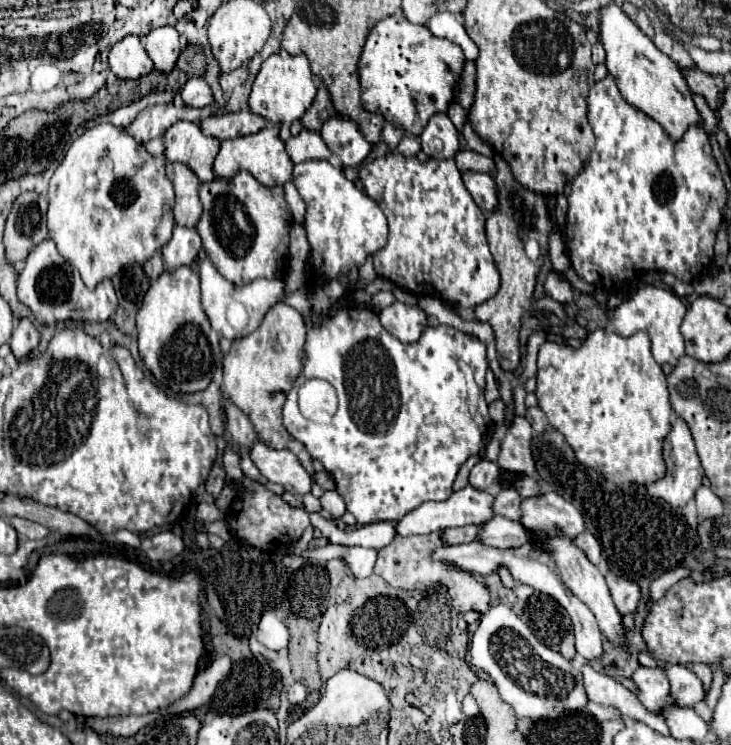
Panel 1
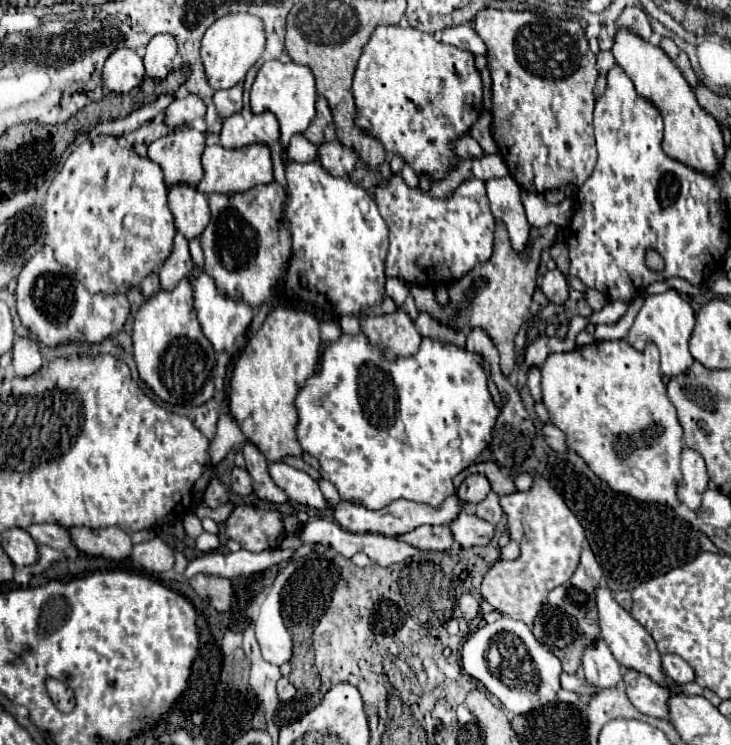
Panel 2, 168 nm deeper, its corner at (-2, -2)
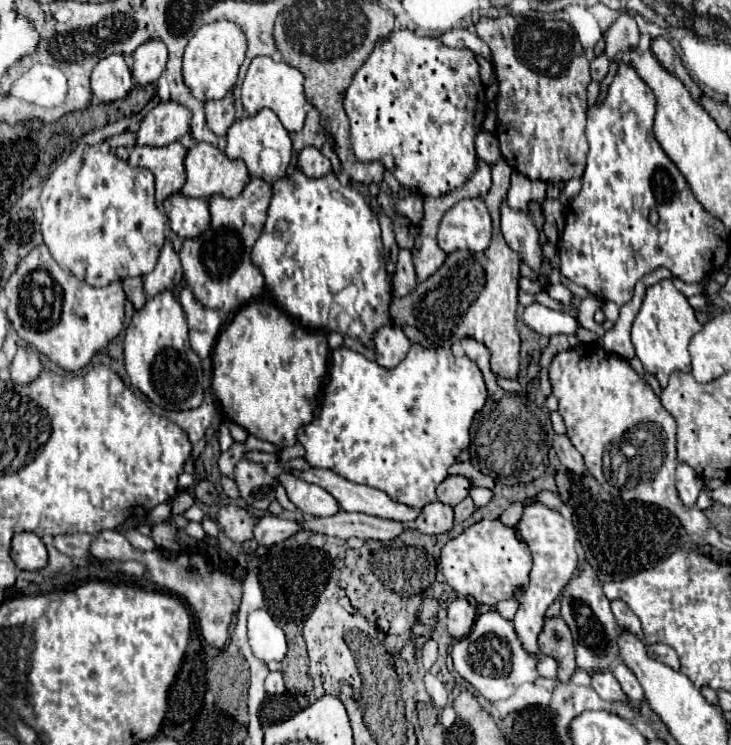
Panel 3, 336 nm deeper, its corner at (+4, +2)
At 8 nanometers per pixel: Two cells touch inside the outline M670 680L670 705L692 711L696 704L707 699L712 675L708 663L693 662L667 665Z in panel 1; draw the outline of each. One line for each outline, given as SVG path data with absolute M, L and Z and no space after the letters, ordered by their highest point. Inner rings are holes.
M693 662L688 664L681 663L680 666L685 666L686 668L688 668L688 670L693 671L693 673L695 673L696 676L698 676L701 682L703 682L703 684L705 685L706 691L709 690L709 687L711 686L712 682L712 675L708 663L702 662Z
M676 663L667 665L665 671L670 680L670 705L692 711L696 704L707 699L708 691L693 671Z

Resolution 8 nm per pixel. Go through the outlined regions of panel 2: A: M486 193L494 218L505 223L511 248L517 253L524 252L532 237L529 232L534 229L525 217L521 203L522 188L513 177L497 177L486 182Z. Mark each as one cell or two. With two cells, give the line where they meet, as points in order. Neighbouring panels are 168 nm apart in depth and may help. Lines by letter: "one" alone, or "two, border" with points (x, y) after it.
A: one

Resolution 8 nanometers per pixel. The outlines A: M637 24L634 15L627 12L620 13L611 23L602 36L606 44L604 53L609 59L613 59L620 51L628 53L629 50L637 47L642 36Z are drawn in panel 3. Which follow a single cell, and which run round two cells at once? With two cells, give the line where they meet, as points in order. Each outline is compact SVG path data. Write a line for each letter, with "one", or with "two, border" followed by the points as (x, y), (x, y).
A: one

